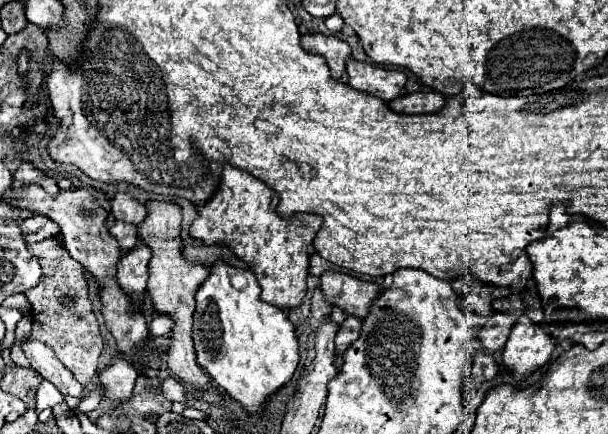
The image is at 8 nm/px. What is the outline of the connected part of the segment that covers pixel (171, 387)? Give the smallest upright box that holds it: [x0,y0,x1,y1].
[162,379,188,403]

